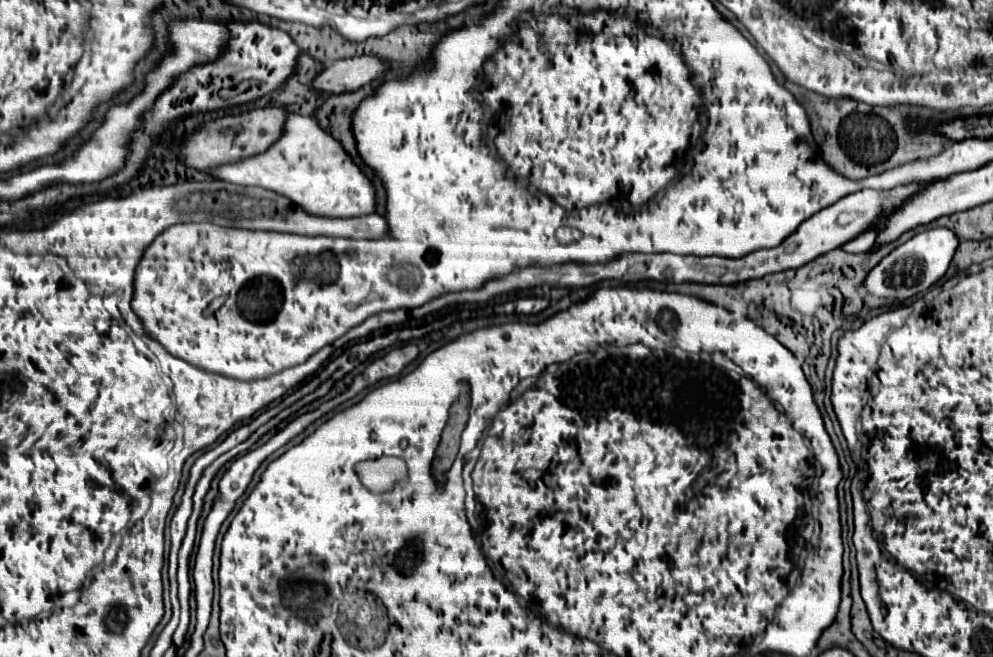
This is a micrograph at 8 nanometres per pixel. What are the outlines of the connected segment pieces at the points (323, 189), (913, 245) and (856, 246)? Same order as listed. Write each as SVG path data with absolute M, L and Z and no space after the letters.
M300 114L288 116L282 138L264 154L240 160L236 164L226 164L210 172L218 180L246 186L262 186L284 194L294 204L316 216L350 218L376 212L376 188L370 178L362 174L360 166L336 138L322 130L314 118Z
M948 228L924 230L912 236L910 240L906 240L904 244L900 244L898 248L894 248L888 256L884 256L878 262L878 266L874 266L870 274L866 274L862 288L874 296L908 300L914 294L928 290L934 282L938 282L946 274L956 246L958 246L958 238L952 230Z
M866 232L866 234L862 234L862 236L854 238L852 242L844 244L842 248L844 248L846 252L864 252L864 250L872 248L872 244L874 244L874 242L876 242L876 234L874 234L874 232Z

